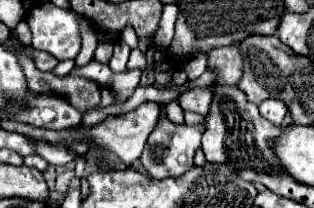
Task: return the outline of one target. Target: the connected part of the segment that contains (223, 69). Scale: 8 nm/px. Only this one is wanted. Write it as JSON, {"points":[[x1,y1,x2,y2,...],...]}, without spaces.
{"points":[[235,45,209,51,209,67,219,73,217,83,227,83,227,85,237,85,243,73,243,61]]}

